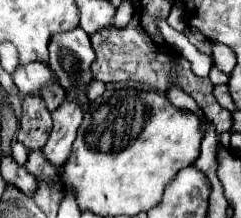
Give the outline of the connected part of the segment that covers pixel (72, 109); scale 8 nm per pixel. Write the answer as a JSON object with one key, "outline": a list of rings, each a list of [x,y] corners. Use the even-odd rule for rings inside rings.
{"outline":[[[65,98],[61,106],[51,112],[51,116],[53,116],[53,132],[43,152],[51,164],[61,166],[71,154],[75,132],[83,120],[83,110],[77,106],[77,102],[69,102]]]}

